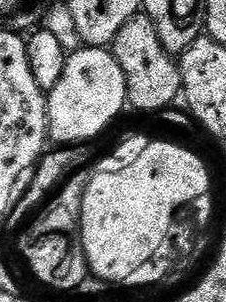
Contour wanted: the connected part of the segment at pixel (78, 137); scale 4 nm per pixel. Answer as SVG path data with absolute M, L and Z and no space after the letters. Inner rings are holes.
M81 46L76 52L68 55L65 74L61 74L61 82L57 82L57 86L53 86L53 90L47 93L47 131L50 139L59 146L95 142L98 141L98 136L122 114L123 108L127 107L125 74L121 74L121 66L117 66L115 55L107 48Z

